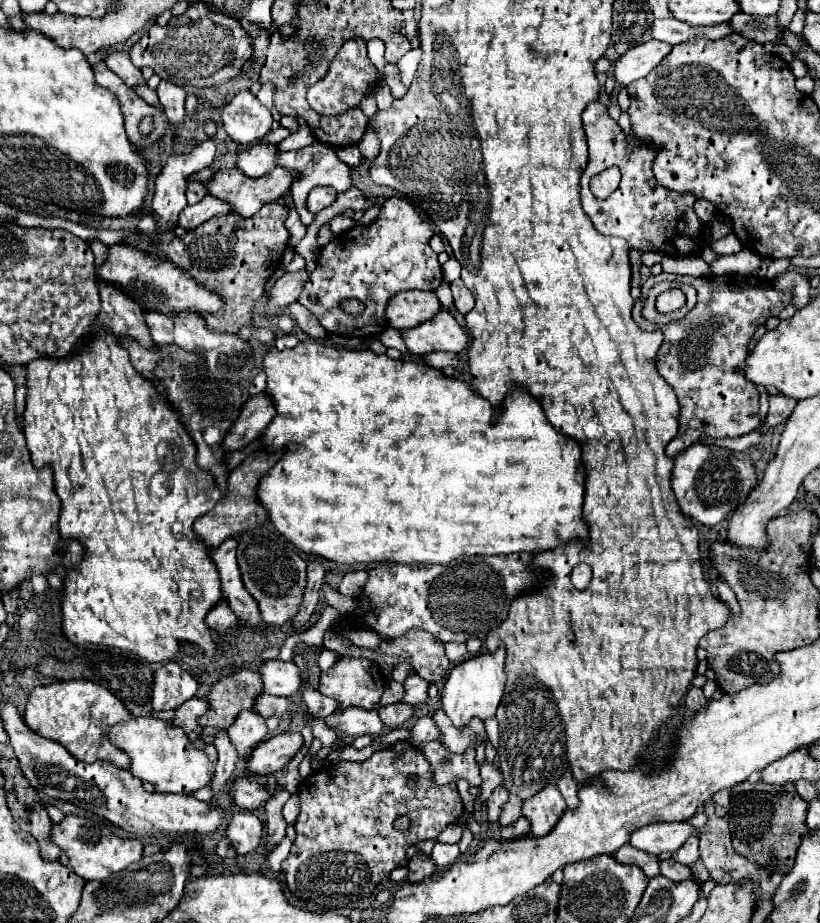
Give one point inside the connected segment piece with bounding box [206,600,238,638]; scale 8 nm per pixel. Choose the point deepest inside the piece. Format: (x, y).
(220, 618)

